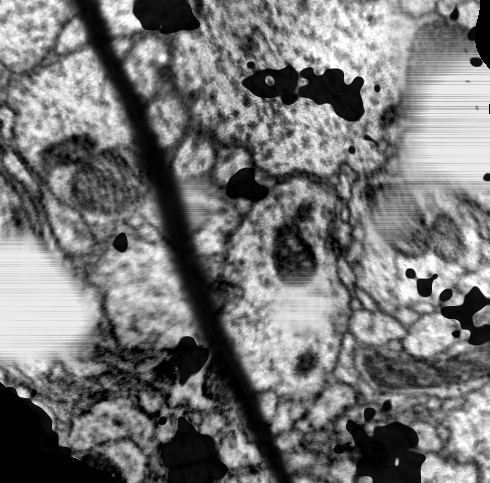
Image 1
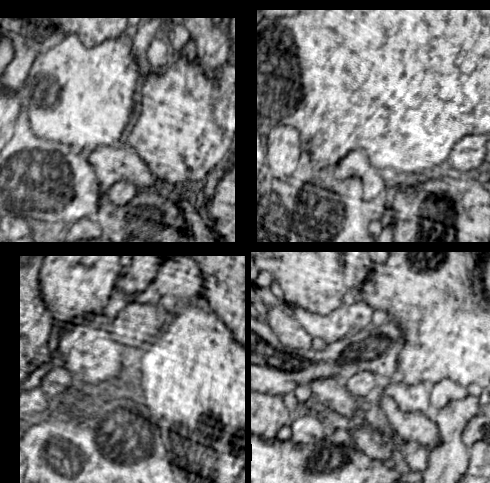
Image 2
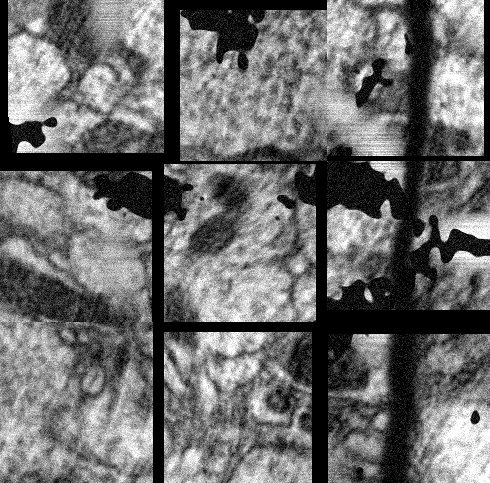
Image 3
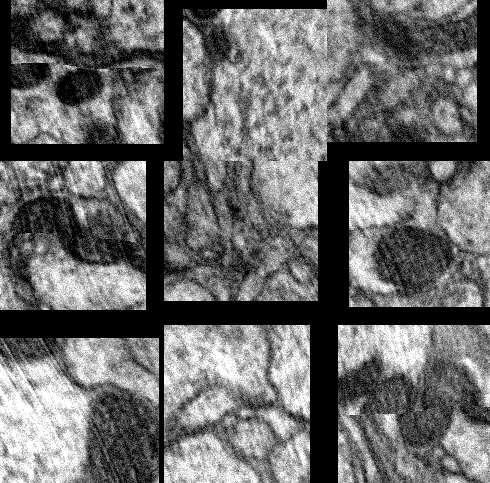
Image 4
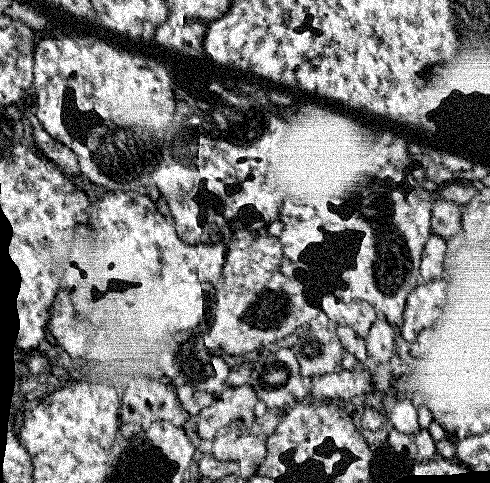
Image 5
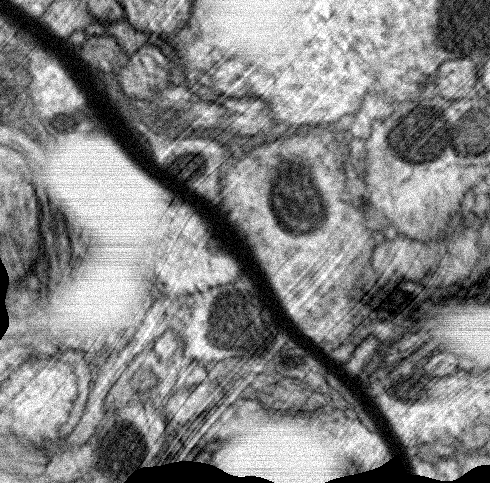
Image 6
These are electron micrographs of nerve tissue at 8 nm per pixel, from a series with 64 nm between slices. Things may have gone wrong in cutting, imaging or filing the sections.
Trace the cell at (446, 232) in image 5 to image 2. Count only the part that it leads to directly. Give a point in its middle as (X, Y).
(344, 323)

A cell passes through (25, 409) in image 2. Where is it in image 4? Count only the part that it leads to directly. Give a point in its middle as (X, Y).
(49, 27)

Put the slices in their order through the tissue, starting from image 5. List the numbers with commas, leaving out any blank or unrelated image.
5, 3, 1, 4, 6, 2

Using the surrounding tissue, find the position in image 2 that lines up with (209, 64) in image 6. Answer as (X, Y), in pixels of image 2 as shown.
(29, 351)

